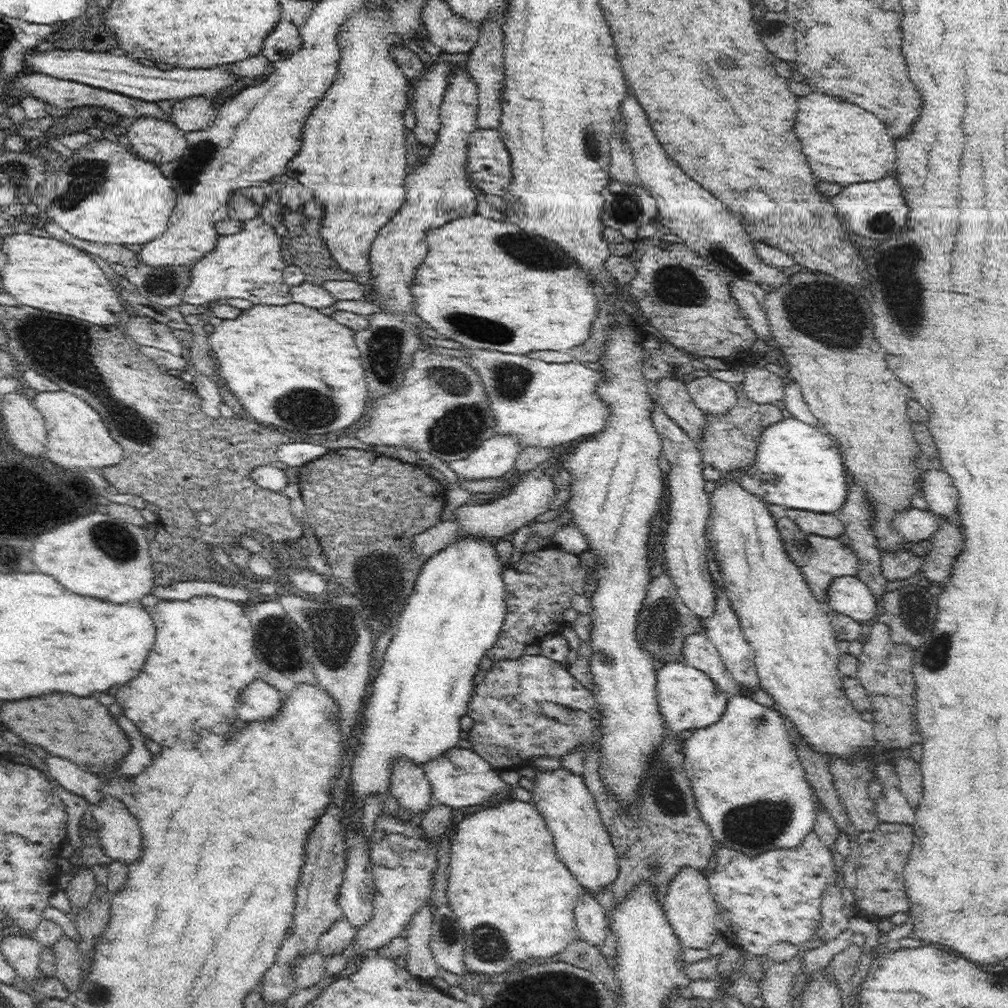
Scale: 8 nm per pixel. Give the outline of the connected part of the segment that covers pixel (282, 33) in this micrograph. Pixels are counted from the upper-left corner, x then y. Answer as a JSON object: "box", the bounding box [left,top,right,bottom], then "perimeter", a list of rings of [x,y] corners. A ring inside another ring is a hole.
{"box":[262,18,304,62],"perimeter":[[[283,18],[284,22],[280,22],[276,26],[276,30],[272,32],[272,36],[268,36],[268,40],[264,42],[262,52],[264,52],[268,62],[285,61],[295,52],[300,51],[304,44],[301,27],[290,19]]]}

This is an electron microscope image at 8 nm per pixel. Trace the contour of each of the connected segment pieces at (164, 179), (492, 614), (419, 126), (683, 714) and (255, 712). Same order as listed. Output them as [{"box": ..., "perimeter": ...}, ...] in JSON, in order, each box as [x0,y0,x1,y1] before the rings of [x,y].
[{"box":[48,138,176,247],"perimeter":[[[106,138],[92,140],[82,148],[76,148],[60,168],[58,175],[58,196],[49,206],[48,213],[56,224],[78,238],[141,247],[147,242],[162,236],[166,224],[176,204],[174,182],[161,169],[160,164],[145,160],[133,150],[124,148],[120,142]]]},{"box":[351,534,508,797],"perimeter":[[[461,534],[456,538],[452,544],[436,550],[432,556],[428,556],[424,561],[423,567],[417,576],[416,586],[412,593],[412,598],[408,602],[408,608],[406,612],[402,614],[402,620],[400,620],[400,626],[396,630],[396,636],[394,640],[389,644],[386,651],[386,660],[384,660],[384,666],[382,666],[382,672],[380,676],[375,680],[373,693],[370,698],[370,702],[363,710],[365,714],[365,727],[363,728],[363,735],[361,736],[361,745],[357,749],[356,756],[353,761],[351,770],[351,786],[360,797],[368,794],[368,792],[388,792],[388,776],[390,776],[390,762],[392,762],[392,756],[401,754],[407,756],[420,764],[424,764],[426,760],[446,752],[448,748],[454,748],[458,746],[460,725],[458,720],[460,716],[466,714],[466,702],[470,698],[473,691],[473,677],[479,672],[480,662],[483,660],[486,651],[490,650],[497,639],[503,624],[506,620],[508,604],[506,603],[506,583],[504,583],[504,570],[508,567],[507,564],[502,562],[500,554],[498,554],[498,548],[495,546],[496,540],[489,538],[489,536],[479,536],[479,534]]]},{"box":[412,55,448,150],"perimeter":[[[442,55],[420,78],[413,88],[412,104],[415,110],[416,128],[413,134],[421,146],[431,150],[440,144],[442,122],[439,116],[439,106],[448,84],[448,65]]]},{"box":[656,664,729,735],"perimeter":[[[666,664],[657,673],[656,702],[662,721],[672,733],[679,735],[683,730],[696,730],[714,724],[724,712],[729,695],[714,688],[704,672],[678,664]]]},{"box":[240,682,284,722],"perimeter":[[[254,682],[240,698],[240,720],[272,722],[284,706],[284,696],[266,682]]]}]

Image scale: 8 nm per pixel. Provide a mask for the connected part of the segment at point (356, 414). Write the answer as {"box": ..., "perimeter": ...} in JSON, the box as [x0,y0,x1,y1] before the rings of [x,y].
{"box":[211,300,369,434],"perimeter":[[[290,300],[288,304],[253,304],[251,308],[241,310],[235,319],[221,320],[215,326],[215,331],[211,334],[211,343],[217,356],[219,372],[223,376],[226,386],[230,387],[235,398],[239,400],[245,413],[262,424],[273,424],[280,429],[289,431],[292,434],[304,432],[304,434],[328,434],[352,426],[354,422],[360,420],[360,416],[369,409],[368,384],[362,368],[362,356],[360,350],[354,342],[354,332],[349,326],[344,326],[336,322],[334,318],[322,314],[318,308],[306,306]]]}

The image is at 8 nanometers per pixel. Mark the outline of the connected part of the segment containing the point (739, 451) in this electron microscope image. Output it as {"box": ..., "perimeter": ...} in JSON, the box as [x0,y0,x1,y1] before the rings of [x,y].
{"box":[701,382,784,474],"perimeter":[[[743,382],[738,385],[737,404],[724,416],[707,416],[706,432],[701,442],[703,448],[704,466],[712,466],[727,474],[742,470],[748,474],[754,468],[757,452],[761,441],[761,434],[771,424],[784,420],[783,406],[775,403],[758,403],[752,400],[743,387]]]}

